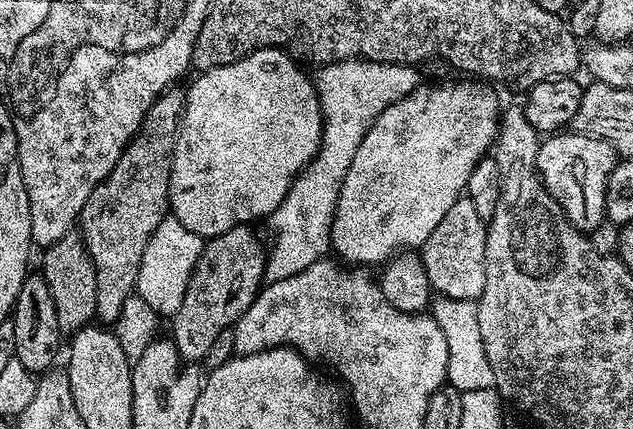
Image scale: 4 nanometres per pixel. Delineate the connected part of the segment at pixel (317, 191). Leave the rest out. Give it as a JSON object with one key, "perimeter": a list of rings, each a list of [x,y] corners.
{"perimeter":[[[324,63],[316,71],[319,72],[314,72],[313,82],[323,114],[323,140],[319,152],[300,171],[289,193],[285,193],[285,201],[281,201],[279,208],[266,220],[265,226],[271,230],[271,243],[269,239],[266,248],[266,278],[272,283],[309,269],[309,265],[328,254],[331,222],[345,173],[374,121],[367,119],[367,115],[343,115],[343,71],[339,71],[336,63]]]}

